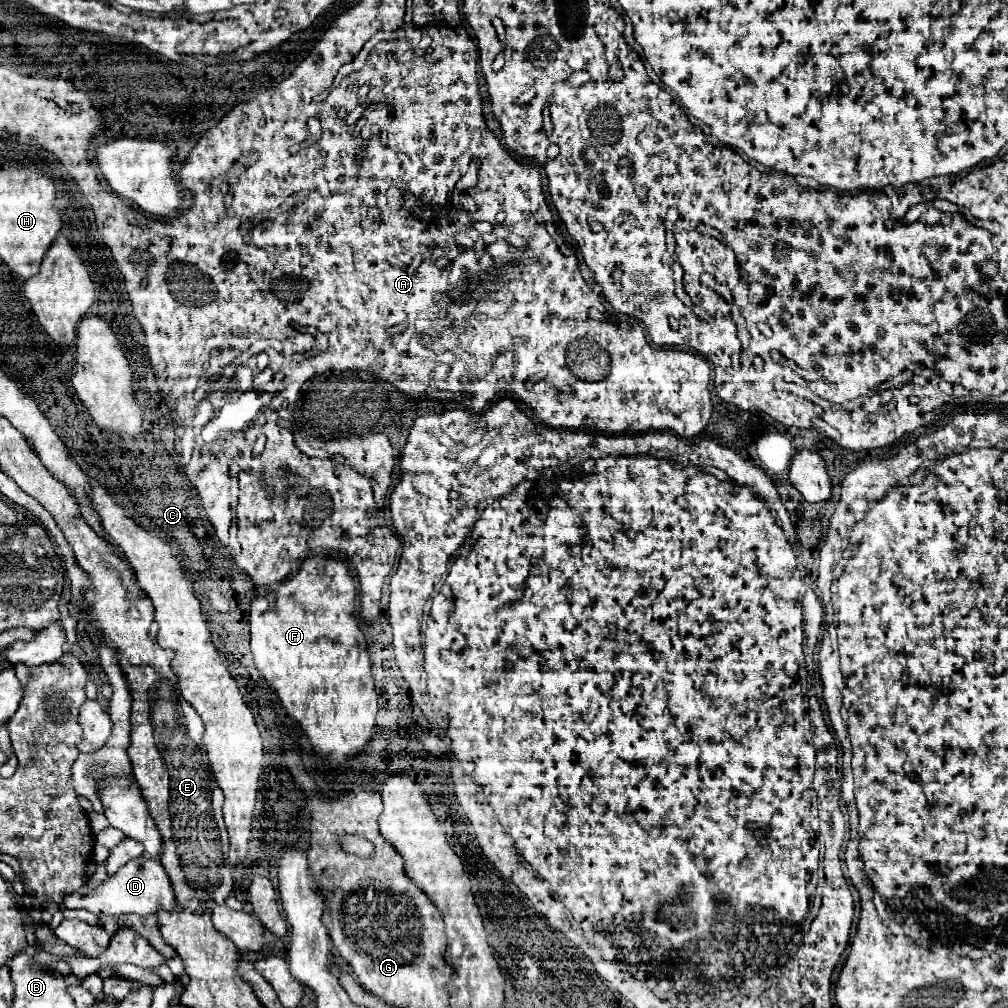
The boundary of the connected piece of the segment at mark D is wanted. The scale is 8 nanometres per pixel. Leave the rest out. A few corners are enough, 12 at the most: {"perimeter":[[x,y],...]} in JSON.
{"perimeter":[[129,860],[63,906],[151,916],[177,904],[159,860]]}

